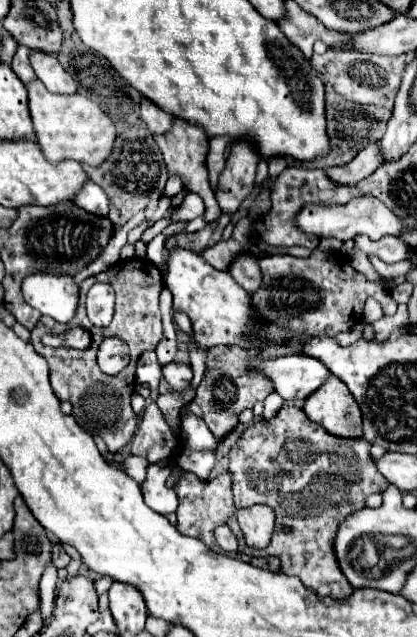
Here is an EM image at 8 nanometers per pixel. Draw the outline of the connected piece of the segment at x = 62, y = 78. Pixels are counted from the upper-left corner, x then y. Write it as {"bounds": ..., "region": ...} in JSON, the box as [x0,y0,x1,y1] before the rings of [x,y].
{"bounds":[31,52,77,94],"region":[[[33,52],[31,54],[31,66],[37,74],[37,78],[45,84],[45,88],[53,94],[75,94],[77,84],[71,78],[69,72],[61,66],[57,56],[43,54],[43,52]]]}

